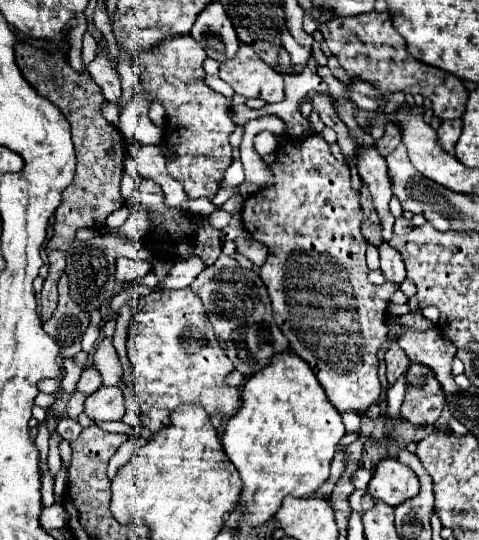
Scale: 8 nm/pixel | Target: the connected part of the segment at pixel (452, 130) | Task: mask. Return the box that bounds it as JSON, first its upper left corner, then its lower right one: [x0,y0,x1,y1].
[437,120,461,152]

